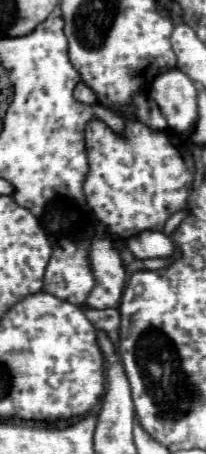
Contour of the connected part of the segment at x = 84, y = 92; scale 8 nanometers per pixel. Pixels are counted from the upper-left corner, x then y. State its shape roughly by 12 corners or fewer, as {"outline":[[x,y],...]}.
{"outline":[[84,82],[76,84],[74,96],[86,104],[98,104]]}

